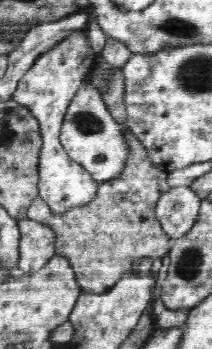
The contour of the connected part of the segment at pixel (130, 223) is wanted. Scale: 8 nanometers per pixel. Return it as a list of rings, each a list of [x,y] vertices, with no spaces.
[[[96,69],[90,83],[99,91],[105,90],[100,95],[110,114],[120,123],[120,129],[124,129],[124,140],[128,141],[128,158],[124,160],[124,170],[116,178],[98,183],[96,196],[86,206],[76,206],[66,210],[65,214],[54,215],[51,207],[38,196],[31,202],[27,217],[52,228],[55,233],[55,255],[68,259],[83,293],[104,294],[121,280],[135,260],[162,259],[165,254],[169,254],[172,240],[156,219],[155,206],[159,198],[171,188],[167,183],[167,173],[152,164],[144,145],[126,127],[124,75],[121,69],[111,73]]]

